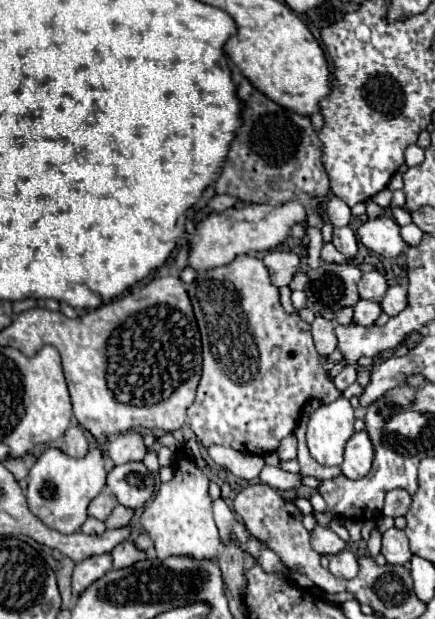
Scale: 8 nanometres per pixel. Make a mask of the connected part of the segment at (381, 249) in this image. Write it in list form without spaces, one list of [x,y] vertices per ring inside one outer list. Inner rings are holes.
[[[388,216],[360,220],[358,238],[362,246],[384,258],[396,258],[406,248],[404,240],[400,238],[400,226]]]

